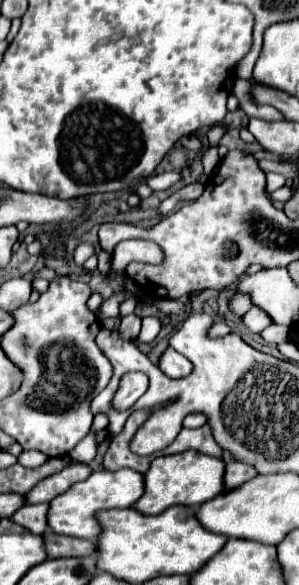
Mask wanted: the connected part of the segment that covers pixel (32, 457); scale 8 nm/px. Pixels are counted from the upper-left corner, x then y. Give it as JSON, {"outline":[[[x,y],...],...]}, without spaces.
{"outline":[[[23,450],[19,456],[17,456],[17,462],[23,464],[25,468],[37,468],[41,464],[45,464],[49,460],[49,456],[45,456],[43,452],[37,452],[37,450]]]}

